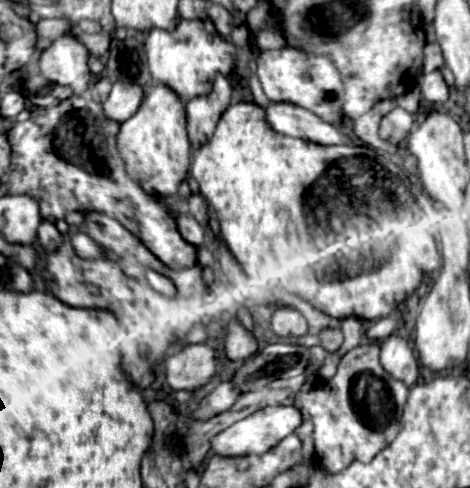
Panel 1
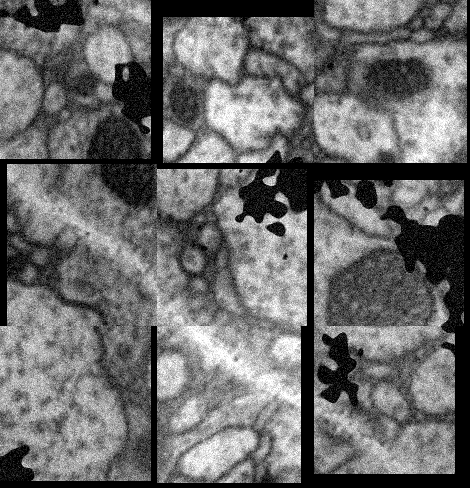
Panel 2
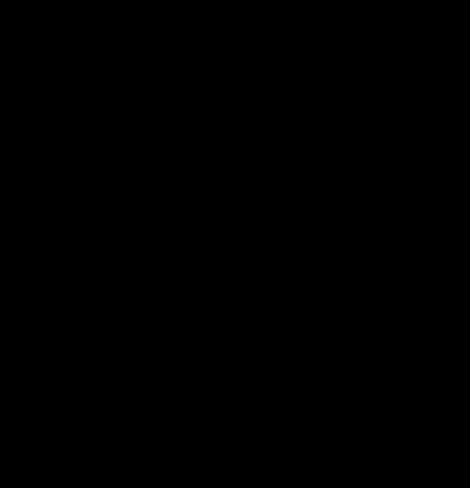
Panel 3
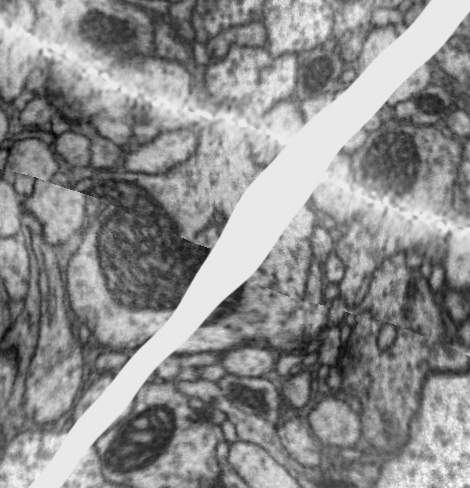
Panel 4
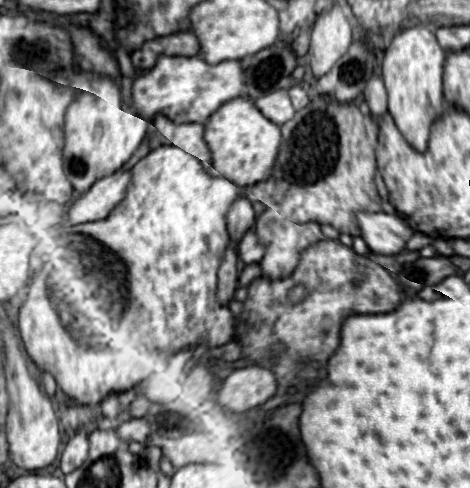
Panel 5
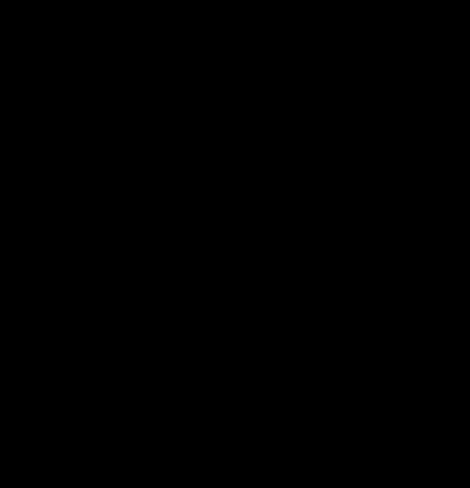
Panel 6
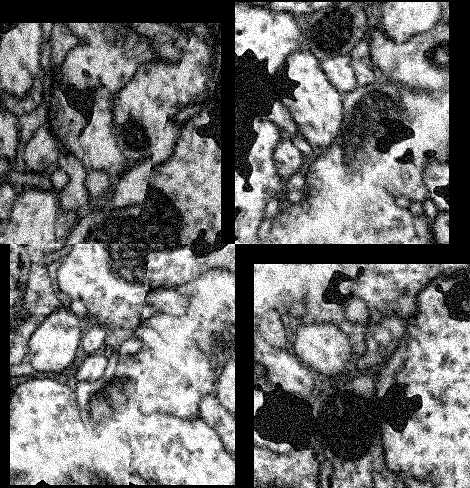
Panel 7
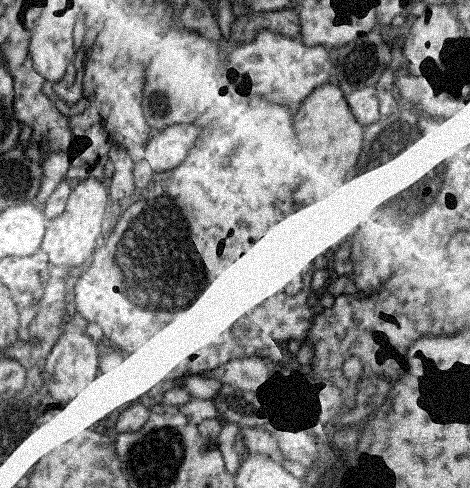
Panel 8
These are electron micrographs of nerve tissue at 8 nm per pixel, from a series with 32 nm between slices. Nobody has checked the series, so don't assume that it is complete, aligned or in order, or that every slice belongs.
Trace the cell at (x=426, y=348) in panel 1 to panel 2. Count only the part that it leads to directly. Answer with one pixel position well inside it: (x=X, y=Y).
(x=437, y=385)

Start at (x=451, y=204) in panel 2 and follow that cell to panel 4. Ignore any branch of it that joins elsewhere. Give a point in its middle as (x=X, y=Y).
(x=60, y=125)

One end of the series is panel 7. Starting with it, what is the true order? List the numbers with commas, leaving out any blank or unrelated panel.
7, 8, 5, 4, 2, 1

